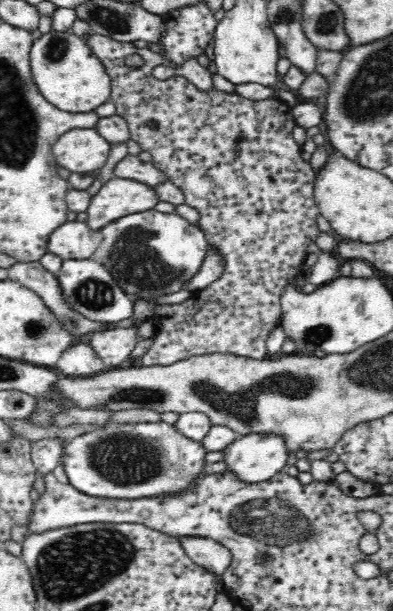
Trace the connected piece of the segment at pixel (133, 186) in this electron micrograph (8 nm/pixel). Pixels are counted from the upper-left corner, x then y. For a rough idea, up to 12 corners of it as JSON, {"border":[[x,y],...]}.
{"border":[[112,178],[90,199],[95,232],[156,209],[160,194],[134,178]]}

